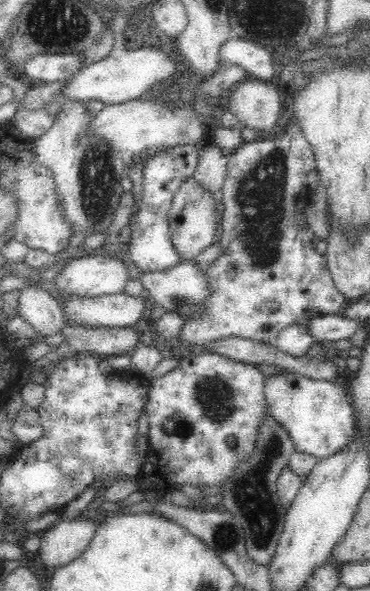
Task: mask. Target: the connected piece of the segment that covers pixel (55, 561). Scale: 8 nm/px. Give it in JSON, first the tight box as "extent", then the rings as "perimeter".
{"extent":[34,517,98,569],"perimeter":[[[65,517],[51,526],[41,538],[40,550],[34,558],[42,560],[42,567],[49,569],[66,566],[76,560],[94,540],[98,522],[73,520]]]}

